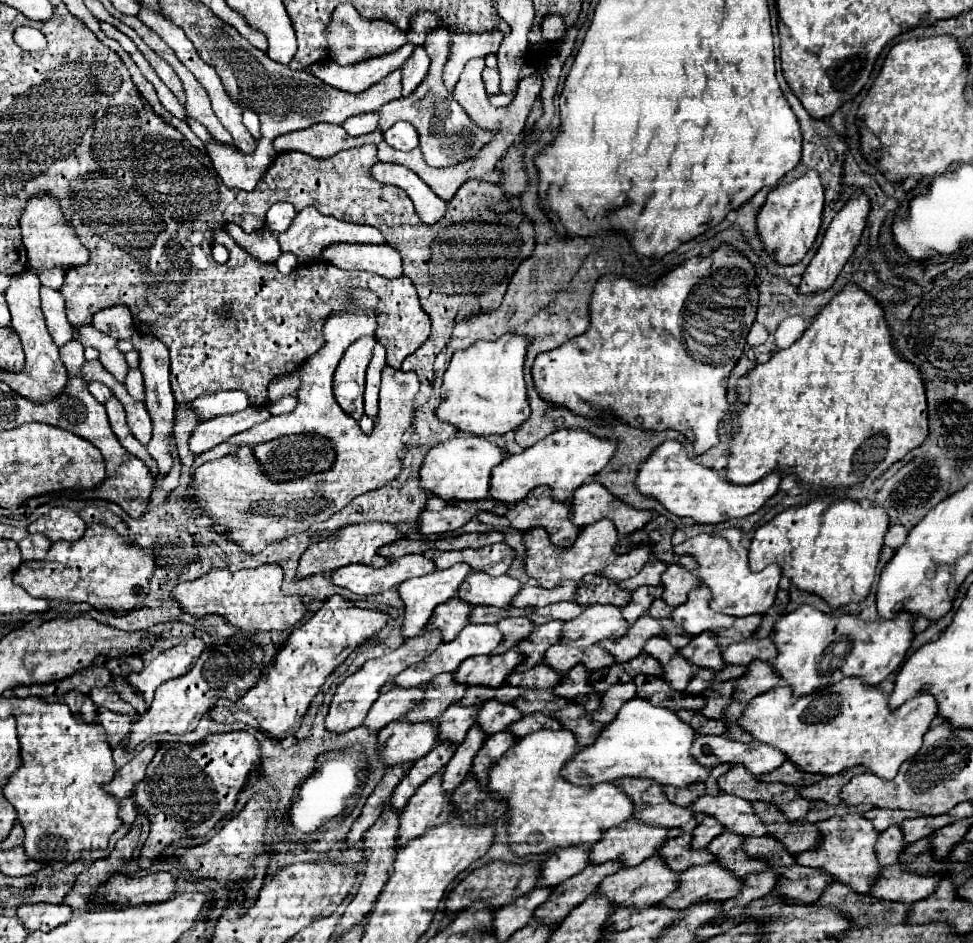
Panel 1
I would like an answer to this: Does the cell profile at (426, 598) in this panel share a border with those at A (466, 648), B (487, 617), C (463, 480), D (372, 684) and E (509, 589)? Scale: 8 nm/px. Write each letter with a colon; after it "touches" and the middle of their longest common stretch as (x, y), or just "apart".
A: apart
B: apart
C: apart
D: touches (415, 635)
E: touches (462, 582)

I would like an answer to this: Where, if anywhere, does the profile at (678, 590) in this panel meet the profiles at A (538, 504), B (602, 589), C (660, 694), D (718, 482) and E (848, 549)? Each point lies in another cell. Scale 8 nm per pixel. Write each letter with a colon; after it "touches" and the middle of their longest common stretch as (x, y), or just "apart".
A: apart
B: apart
C: apart
D: apart
E: apart

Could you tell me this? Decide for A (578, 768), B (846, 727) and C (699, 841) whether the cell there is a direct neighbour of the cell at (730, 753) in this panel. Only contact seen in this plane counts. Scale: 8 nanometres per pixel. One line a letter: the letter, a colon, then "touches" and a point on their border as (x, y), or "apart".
A: touches (694, 756)
B: touches (773, 746)
C: apart

